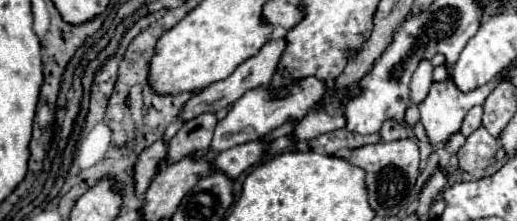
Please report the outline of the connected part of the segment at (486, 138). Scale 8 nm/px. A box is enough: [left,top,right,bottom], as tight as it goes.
[458,126,498,172]

